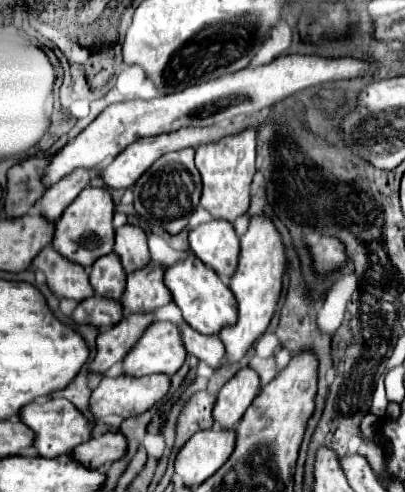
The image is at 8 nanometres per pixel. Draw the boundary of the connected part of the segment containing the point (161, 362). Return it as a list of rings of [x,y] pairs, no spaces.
[[[169,321],[153,323],[139,343],[123,359],[127,375],[145,377],[153,373],[173,375],[185,363],[185,347],[179,327]]]

